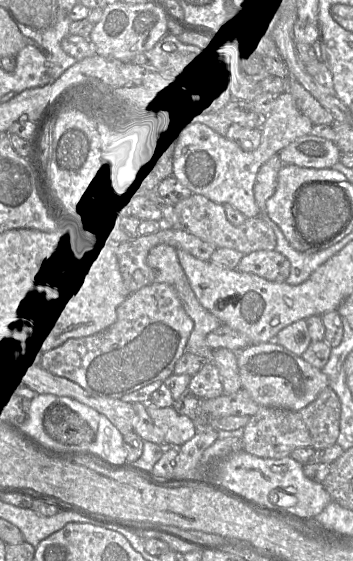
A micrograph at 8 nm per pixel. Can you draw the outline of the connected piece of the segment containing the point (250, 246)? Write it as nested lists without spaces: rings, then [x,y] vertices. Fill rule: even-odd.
[[[191,194],[174,205],[177,223],[174,229],[184,230],[204,242],[210,243],[217,248],[225,247],[241,252],[246,255],[258,250],[275,250],[276,235],[273,229],[261,216],[247,218],[239,226],[233,225],[226,217],[223,205],[209,200],[200,194]]]

